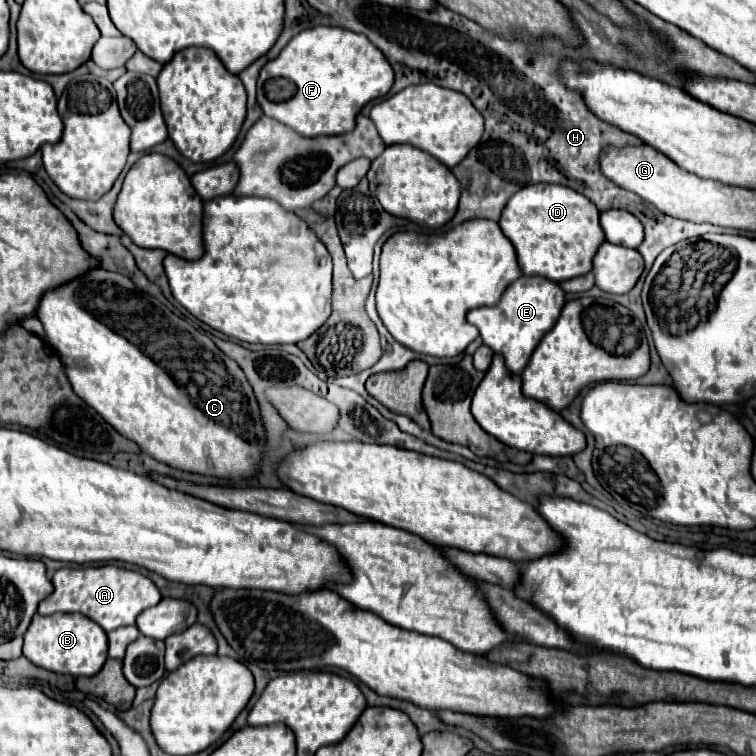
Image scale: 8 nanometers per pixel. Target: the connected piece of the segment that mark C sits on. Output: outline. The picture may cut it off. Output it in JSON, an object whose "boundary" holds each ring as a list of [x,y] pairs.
{"boundary":[[[93,267],[45,291],[35,315],[43,323],[47,341],[57,349],[75,393],[123,437],[135,441],[143,453],[175,469],[201,475],[239,479],[255,473],[265,435],[243,371],[207,335],[141,291],[127,275]]]}

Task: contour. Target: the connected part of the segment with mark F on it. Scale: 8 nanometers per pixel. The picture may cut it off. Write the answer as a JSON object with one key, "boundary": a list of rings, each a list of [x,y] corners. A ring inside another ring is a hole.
{"boundary":[[[311,27],[295,35],[275,59],[263,65],[259,73],[257,103],[267,117],[277,119],[303,137],[341,135],[349,133],[355,127],[355,117],[361,107],[377,97],[383,97],[391,89],[391,85],[393,69],[387,63],[385,55],[373,43],[369,43],[367,37],[339,27]]]}

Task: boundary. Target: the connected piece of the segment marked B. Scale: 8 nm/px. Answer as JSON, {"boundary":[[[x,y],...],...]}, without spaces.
{"boundary":[[[35,615],[27,633],[25,633],[25,645],[23,655],[37,667],[49,669],[53,673],[61,675],[73,675],[73,677],[93,677],[101,671],[103,663],[107,661],[107,633],[95,625],[89,617],[83,615]]]}

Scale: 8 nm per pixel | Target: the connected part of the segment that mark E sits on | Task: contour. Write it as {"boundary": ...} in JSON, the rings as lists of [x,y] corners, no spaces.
{"boundary":[[[523,275],[505,289],[497,305],[471,309],[467,313],[467,321],[479,329],[481,339],[487,347],[505,357],[507,369],[511,369],[511,373],[521,373],[531,353],[539,345],[541,337],[547,331],[551,331],[551,327],[557,323],[563,305],[565,305],[565,293],[557,283],[543,277]]]}

